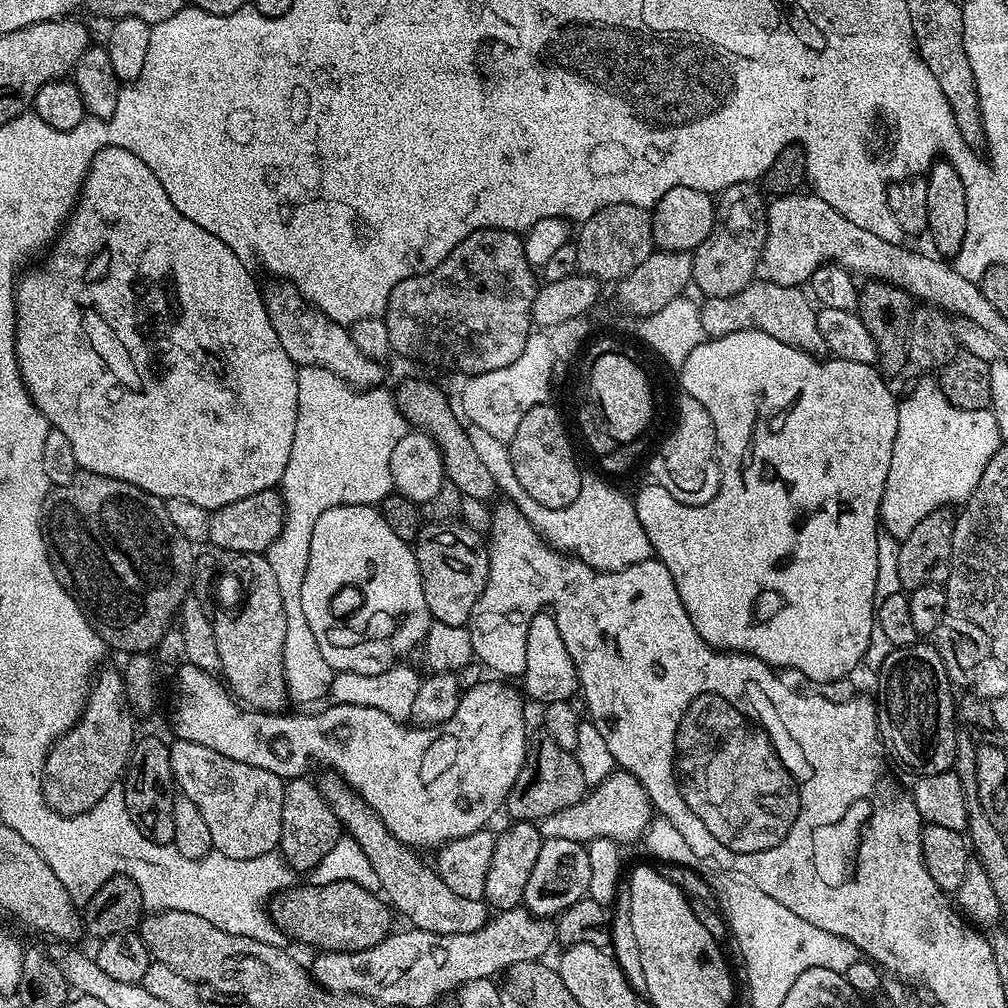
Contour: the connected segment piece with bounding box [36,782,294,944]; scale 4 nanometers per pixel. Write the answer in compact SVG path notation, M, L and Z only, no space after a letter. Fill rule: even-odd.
M115 784L91 807L86 814L64 816L53 813L54 826L47 828L46 834L40 836L44 840L44 848L36 848L38 854L52 868L52 860L68 860L68 872L72 872L72 888L67 890L73 901L85 904L90 897L102 888L112 877L128 876L136 885L144 899L144 907L148 910L182 910L190 914L198 914L198 918L206 918L206 922L214 922L222 930L235 936L254 938L258 942L280 944L282 933L272 923L269 913L260 909L264 896L271 897L279 894L294 884L294 873L284 857L276 852L268 852L265 856L250 858L249 860L235 860L226 858L215 850L203 856L200 860L182 858L178 850L171 844L156 844L148 840L134 826L134 818L130 818L130 810L126 810L124 787Z

